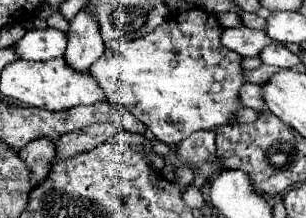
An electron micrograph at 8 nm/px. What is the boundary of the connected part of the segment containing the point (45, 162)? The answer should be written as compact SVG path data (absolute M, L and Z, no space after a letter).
M33 140L27 148L23 148L23 152L19 152L19 158L31 172L31 184L41 184L51 170L51 162L55 160L55 146L49 140Z

